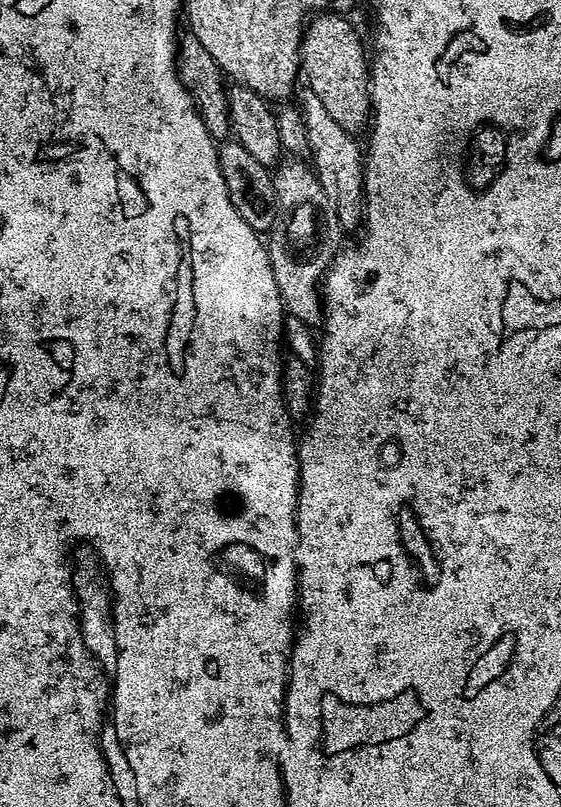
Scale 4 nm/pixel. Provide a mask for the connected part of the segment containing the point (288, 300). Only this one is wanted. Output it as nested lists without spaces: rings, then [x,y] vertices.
[[[288,158],[276,165],[271,173],[275,192],[275,220],[266,236],[270,266],[274,270],[274,282],[278,282],[280,297],[284,299],[287,314],[300,318],[304,324],[316,326],[322,320],[322,281],[332,260],[342,247],[342,229],[330,206],[330,198],[322,190],[315,171],[303,159]]]

